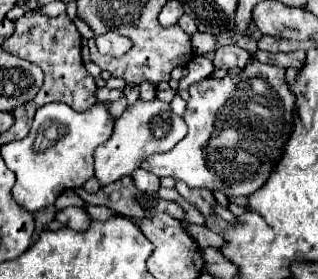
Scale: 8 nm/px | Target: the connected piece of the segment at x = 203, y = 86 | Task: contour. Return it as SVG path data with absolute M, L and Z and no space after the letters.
M251 58L239 74L227 74L221 80L217 78L199 80L189 86L189 94L191 98L183 114L189 126L187 136L173 150L165 154L153 154L151 158L147 158L141 164L141 168L157 174L159 178L171 176L175 180L183 180L191 188L221 190L223 194L233 194L233 196L249 196L255 190L259 190L267 180L267 174L273 170L275 162L279 160L279 154L283 152L283 146L287 142L287 132L291 132L295 96L291 96L289 84L285 82L285 68L261 64L255 58Z

